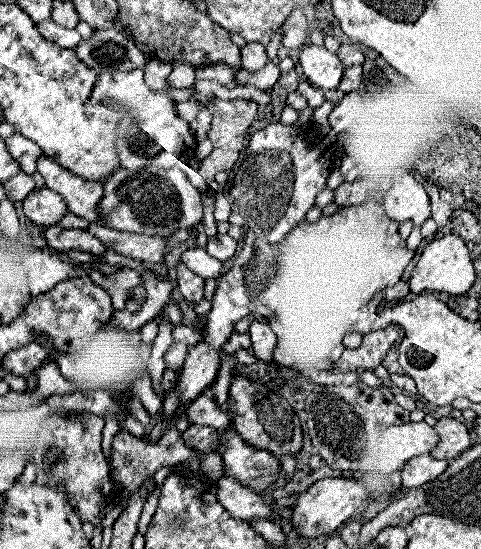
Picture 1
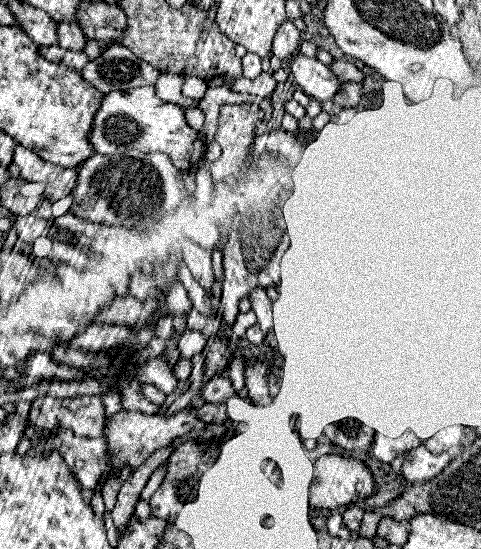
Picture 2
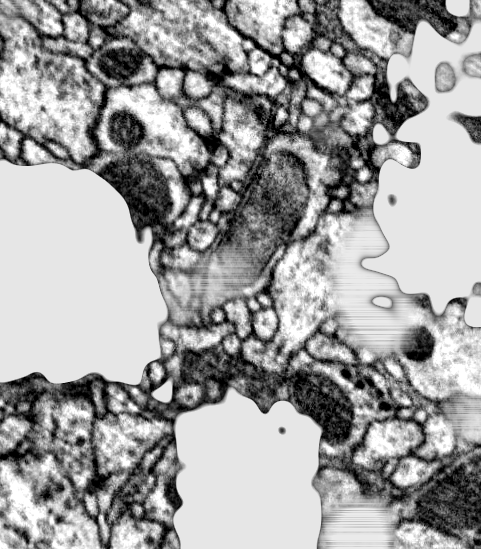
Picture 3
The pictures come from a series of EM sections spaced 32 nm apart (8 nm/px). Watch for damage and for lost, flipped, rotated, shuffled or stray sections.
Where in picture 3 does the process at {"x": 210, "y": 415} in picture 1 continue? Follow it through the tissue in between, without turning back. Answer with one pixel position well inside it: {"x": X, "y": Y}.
{"x": 190, "y": 395}

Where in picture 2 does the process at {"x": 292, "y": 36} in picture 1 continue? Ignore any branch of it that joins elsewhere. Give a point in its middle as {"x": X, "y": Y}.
{"x": 285, "y": 42}

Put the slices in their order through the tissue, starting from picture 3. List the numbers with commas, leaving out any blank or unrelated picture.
3, 2, 1

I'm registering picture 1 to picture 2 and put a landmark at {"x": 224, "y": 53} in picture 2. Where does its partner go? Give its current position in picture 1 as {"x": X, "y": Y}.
{"x": 218, "y": 43}

